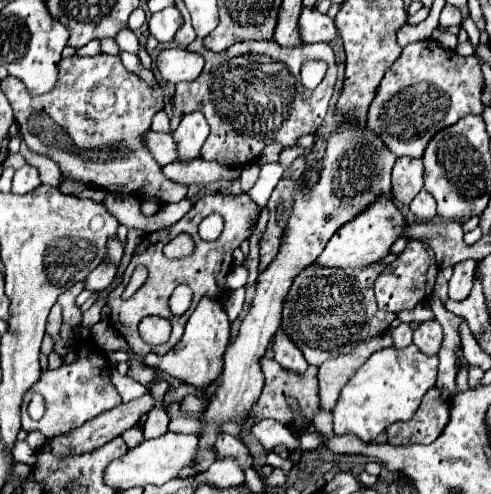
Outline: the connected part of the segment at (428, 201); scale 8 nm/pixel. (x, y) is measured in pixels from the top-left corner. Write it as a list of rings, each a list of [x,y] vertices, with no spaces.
[[[422,189],[410,202],[410,212],[418,218],[418,220],[428,222],[437,215],[437,205],[433,196]]]

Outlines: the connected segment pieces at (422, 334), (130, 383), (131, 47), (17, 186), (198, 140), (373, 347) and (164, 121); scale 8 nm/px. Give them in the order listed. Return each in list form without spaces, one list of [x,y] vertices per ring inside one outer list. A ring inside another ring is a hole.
[[[436,320],[422,322],[414,332],[414,344],[424,354],[436,354],[442,344],[442,326]]]
[[[114,367],[110,371],[111,382],[119,392],[123,403],[139,398],[148,391],[148,388],[131,379],[128,375],[121,375]]]
[[[128,27],[124,28],[118,33],[115,38],[121,51],[127,51],[137,54],[139,50],[139,41],[136,35]]]
[[[24,166],[24,168],[16,170],[16,174],[14,174],[12,192],[14,192],[14,194],[28,194],[28,192],[32,192],[34,188],[38,188],[40,184],[42,184],[42,182],[40,182],[38,168],[34,168],[34,166]]]
[[[192,112],[192,114],[184,116],[180,126],[174,132],[178,160],[192,162],[192,160],[200,158],[200,150],[208,138],[208,134],[210,134],[208,122],[200,112]]]
[[[386,332],[380,338],[372,338],[368,342],[358,344],[356,350],[352,350],[350,354],[342,354],[338,358],[326,360],[318,370],[320,410],[332,412],[332,408],[336,406],[336,400],[340,396],[340,390],[352,378],[352,374],[356,374],[356,370],[362,366],[362,362],[366,362],[372,352],[388,348],[388,346],[392,346],[392,340]]]
[[[160,110],[160,112],[156,112],[156,114],[154,114],[151,129],[157,132],[170,132],[170,119],[164,110]]]

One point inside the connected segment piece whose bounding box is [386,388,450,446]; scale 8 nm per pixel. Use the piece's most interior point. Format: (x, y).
(426, 425)

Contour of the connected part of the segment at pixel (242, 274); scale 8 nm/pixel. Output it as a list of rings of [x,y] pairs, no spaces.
[[[235,265],[232,268],[232,271],[230,271],[226,277],[227,284],[229,284],[229,290],[235,290],[244,287],[247,281],[247,277],[248,272],[246,268],[244,268],[243,265]]]

